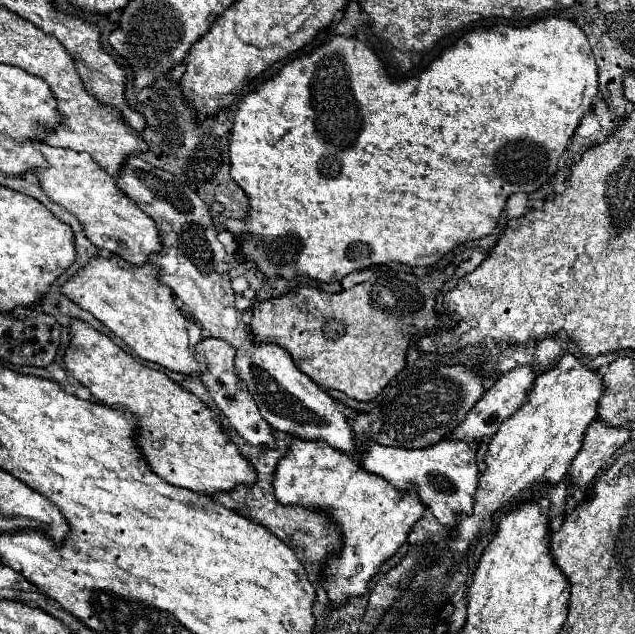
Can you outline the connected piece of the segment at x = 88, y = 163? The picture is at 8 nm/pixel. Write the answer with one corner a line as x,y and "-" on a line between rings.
34,143
34,147
40,149
50,163
50,169
40,169
34,173
40,179
42,191
78,217
86,237
96,247
116,253
134,265
148,263
152,253
162,251
162,241
154,219
146,215
132,199
128,199
126,193
116,187
114,177
110,177
90,155
74,153
72,149
56,149
46,143

